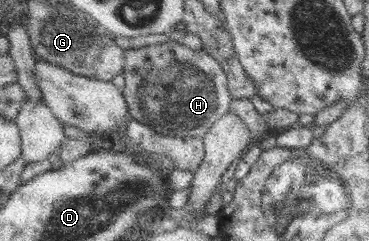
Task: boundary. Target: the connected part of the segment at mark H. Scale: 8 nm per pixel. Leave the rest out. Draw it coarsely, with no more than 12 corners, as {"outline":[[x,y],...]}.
{"outline":[[179,42],[128,51],[130,116],[201,138],[229,114],[228,72]]}

